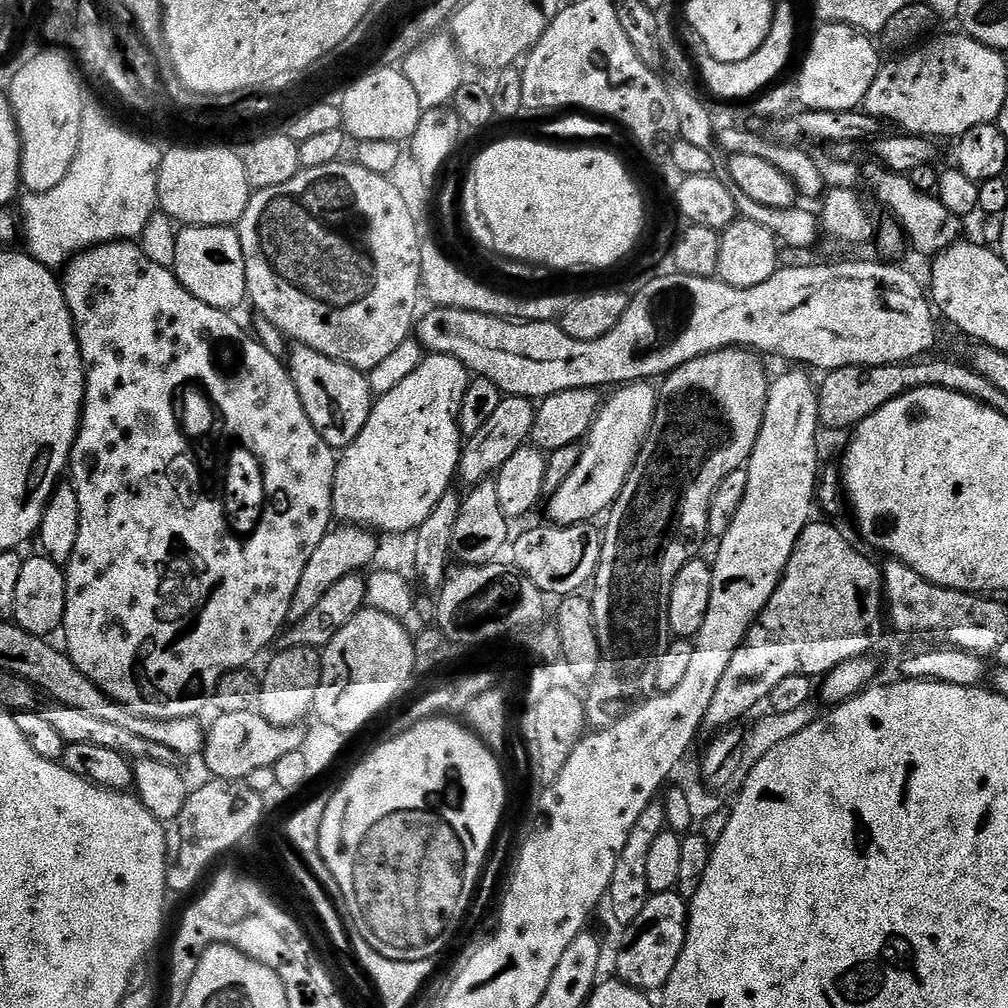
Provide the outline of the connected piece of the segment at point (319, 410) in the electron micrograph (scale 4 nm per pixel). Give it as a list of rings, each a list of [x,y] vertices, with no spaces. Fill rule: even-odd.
[[[293,347],[293,352],[286,359],[286,367],[302,398],[302,406],[318,434],[333,450],[343,450],[362,434],[366,418],[370,418],[374,397],[368,378],[358,368],[338,362],[326,354],[318,354],[312,348]]]

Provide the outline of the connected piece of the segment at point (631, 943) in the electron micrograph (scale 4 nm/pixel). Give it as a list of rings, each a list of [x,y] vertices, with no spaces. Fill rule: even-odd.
[[[675,890],[652,895],[642,914],[623,929],[624,945],[616,956],[615,975],[645,994],[652,994],[655,988],[656,991],[663,989],[670,974],[674,974],[674,966],[678,966],[678,958],[686,942],[689,907],[689,901],[683,900]]]

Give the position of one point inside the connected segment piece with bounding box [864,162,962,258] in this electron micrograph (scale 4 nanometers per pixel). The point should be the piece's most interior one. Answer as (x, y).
(929, 228)

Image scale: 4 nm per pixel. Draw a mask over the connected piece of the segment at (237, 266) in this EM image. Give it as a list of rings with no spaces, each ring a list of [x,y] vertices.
[[[184,226],[176,233],[177,254],[174,257],[174,271],[180,284],[194,298],[225,310],[236,310],[240,303],[245,303],[248,287],[246,286],[246,258],[242,258],[240,233],[235,227],[194,228]]]

